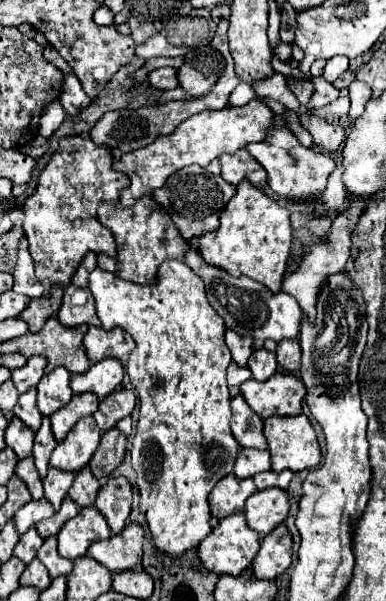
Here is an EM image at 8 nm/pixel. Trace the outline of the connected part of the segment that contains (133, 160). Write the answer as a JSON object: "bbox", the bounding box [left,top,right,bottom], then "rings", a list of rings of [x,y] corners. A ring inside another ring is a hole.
{"bbox":[114,99,274,207],"rings":[[[252,99],[244,107],[226,105],[224,109],[218,109],[218,111],[202,111],[202,113],[186,119],[182,123],[182,127],[176,129],[174,135],[156,139],[154,143],[138,149],[138,151],[124,153],[114,163],[114,169],[126,173],[130,179],[130,185],[120,191],[120,203],[124,207],[128,207],[128,205],[134,205],[134,201],[138,197],[152,195],[152,191],[156,191],[158,187],[164,185],[164,181],[166,181],[166,177],[170,177],[170,173],[174,173],[190,163],[198,163],[198,165],[206,167],[212,159],[216,159],[224,153],[236,153],[238,149],[244,149],[248,143],[260,143],[262,137],[266,137],[266,131],[272,125],[272,119],[274,119],[272,109],[266,103],[262,103],[260,99]]]}

